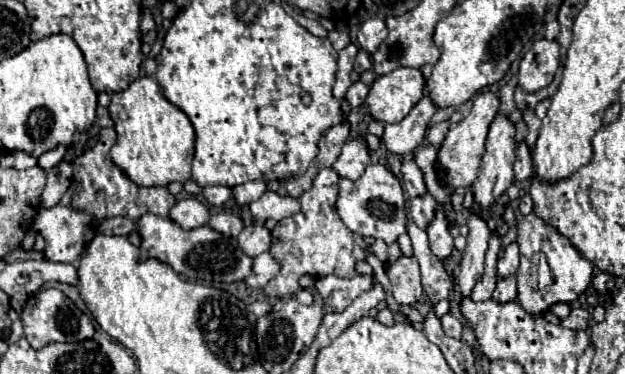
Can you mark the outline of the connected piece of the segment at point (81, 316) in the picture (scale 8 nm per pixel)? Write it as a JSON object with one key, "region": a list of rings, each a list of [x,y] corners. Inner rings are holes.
{"region":[[[46,288],[36,292],[34,302],[24,306],[24,312],[20,318],[24,324],[26,340],[34,350],[40,350],[52,342],[84,342],[94,336],[92,320],[66,294],[62,294],[56,288]]]}

